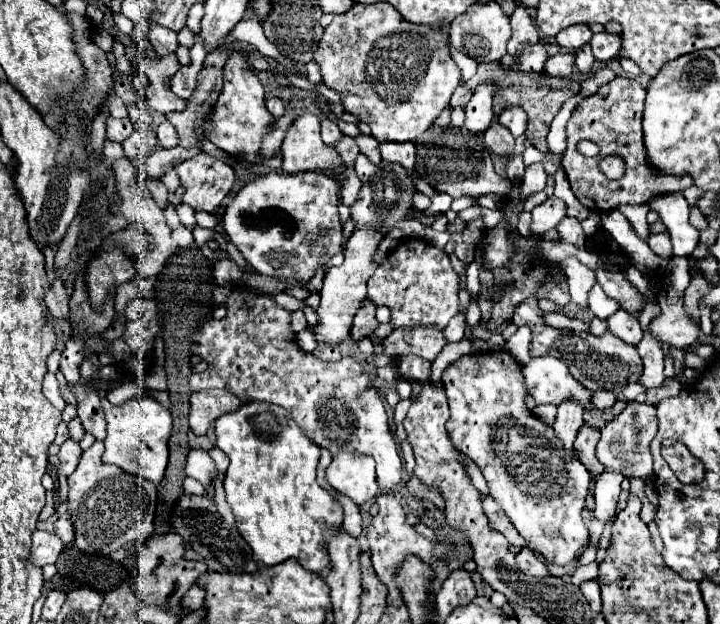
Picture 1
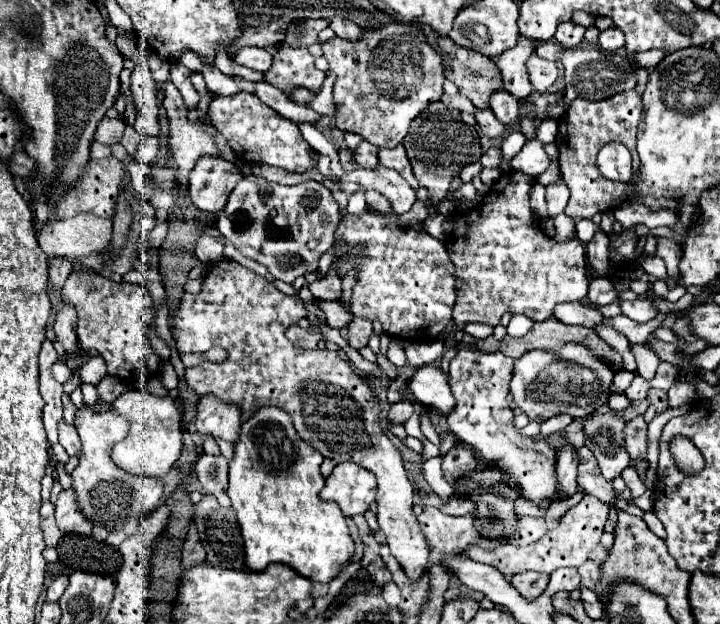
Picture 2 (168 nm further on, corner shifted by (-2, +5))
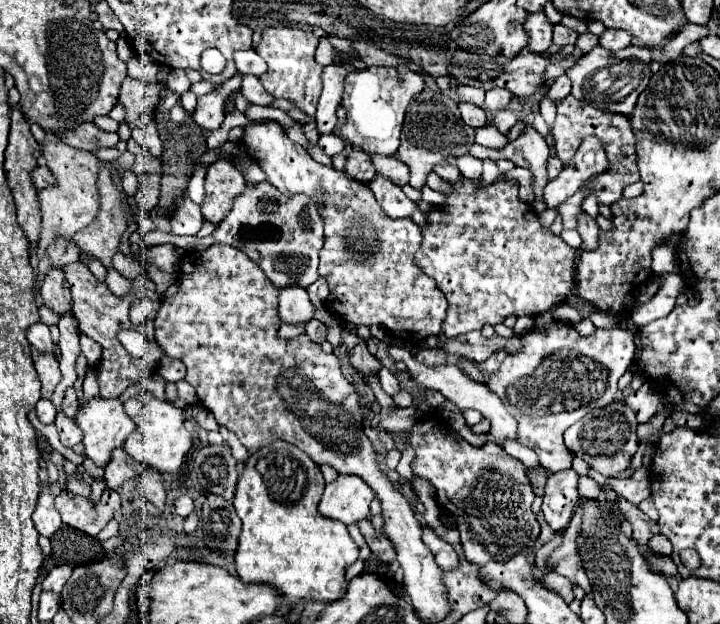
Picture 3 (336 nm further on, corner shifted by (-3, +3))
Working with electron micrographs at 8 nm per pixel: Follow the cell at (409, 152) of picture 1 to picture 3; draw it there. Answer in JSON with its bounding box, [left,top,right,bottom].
[372,154,410,186]

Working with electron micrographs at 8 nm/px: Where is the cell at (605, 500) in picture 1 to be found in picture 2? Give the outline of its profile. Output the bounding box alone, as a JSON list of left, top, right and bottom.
[585,414,631,482]

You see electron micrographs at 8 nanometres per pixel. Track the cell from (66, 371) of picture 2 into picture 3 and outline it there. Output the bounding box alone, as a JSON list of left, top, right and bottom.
[32,348,62,398]

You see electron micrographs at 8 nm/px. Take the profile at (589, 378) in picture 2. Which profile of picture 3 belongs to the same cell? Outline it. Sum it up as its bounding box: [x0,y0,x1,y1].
[456,322,634,474]

